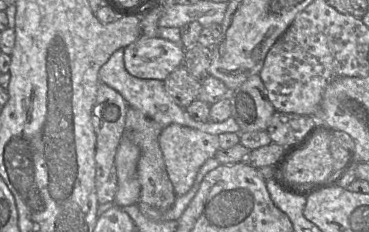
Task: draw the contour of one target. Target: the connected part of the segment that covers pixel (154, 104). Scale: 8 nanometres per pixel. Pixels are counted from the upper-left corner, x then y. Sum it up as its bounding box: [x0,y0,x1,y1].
[98,49,241,135]

